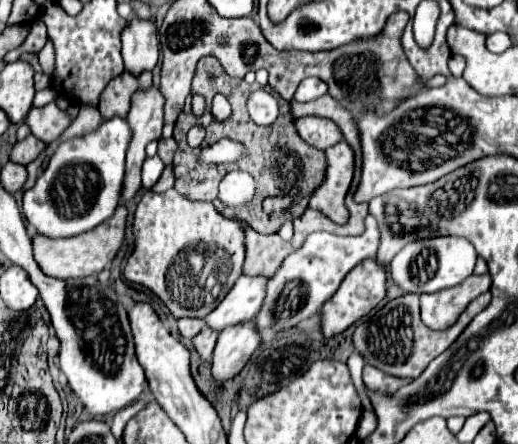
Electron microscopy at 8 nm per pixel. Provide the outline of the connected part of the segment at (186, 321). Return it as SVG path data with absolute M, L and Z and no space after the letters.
M180 318L179 321L177 321L177 325L179 325L179 333L181 333L183 337L193 339L193 337L205 327L205 319Z

